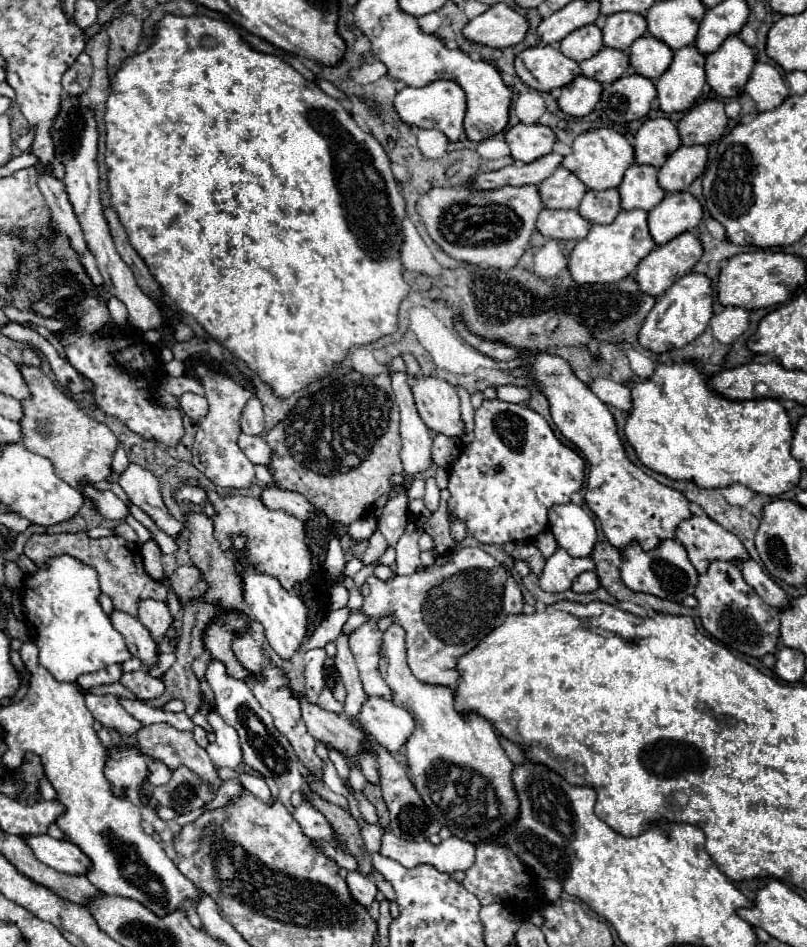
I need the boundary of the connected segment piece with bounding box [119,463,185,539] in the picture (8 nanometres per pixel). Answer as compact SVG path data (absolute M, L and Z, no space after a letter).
M131 463L129 469L119 477L119 485L123 487L123 491L127 493L131 503L137 505L139 509L143 509L163 533L167 533L173 539L177 539L181 535L185 525L181 521L173 519L173 515L167 511L167 507L161 499L161 493L159 493L159 483L149 471Z

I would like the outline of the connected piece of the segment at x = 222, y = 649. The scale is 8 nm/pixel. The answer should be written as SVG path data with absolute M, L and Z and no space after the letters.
M231 611L219 617L219 621L211 623L205 631L205 647L211 653L213 659L219 659L227 665L227 673L237 679L247 679L247 671L241 667L241 663L235 659L231 651L231 639L233 633L245 633L247 623L241 615L241 611Z

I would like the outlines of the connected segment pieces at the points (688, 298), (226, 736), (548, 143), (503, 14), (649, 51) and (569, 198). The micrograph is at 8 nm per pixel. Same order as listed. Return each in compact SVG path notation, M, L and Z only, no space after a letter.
M687 273L683 275L671 289L667 289L651 309L649 317L645 319L641 331L639 331L639 343L645 349L651 349L655 353L665 353L665 347L683 347L691 343L695 337L699 337L705 327L709 325L709 319L713 317L713 289L711 279L703 273Z
M211 711L207 719L217 737L213 743L207 745L207 755L211 757L215 769L227 767L227 769L239 771L243 763L243 753L241 753L237 731L231 725L225 725L225 721L219 717L217 711Z
M519 123L505 133L505 141L511 147L513 159L519 159L523 163L531 163L531 161L551 153L557 137L555 137L555 131L547 125Z
M497 3L483 15L469 21L463 35L475 43L489 47L511 47L525 39L529 21L507 3Z
M643 35L631 45L629 59L635 73L657 81L665 69L669 69L673 61L673 49L669 49L669 45L663 41L657 41L653 35Z
M559 167L539 185L539 193L545 207L549 209L577 209L587 189L585 185L581 185L581 181L577 181L575 173L569 173L565 167Z

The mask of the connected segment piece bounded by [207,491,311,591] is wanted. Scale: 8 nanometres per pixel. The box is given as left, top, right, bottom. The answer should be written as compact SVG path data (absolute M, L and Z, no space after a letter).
M209 491L207 499L217 511L217 517L213 517L213 525L215 537L221 543L223 551L229 549L231 537L243 535L249 541L247 563L253 563L257 571L275 577L287 591L291 591L295 583L301 583L309 577L309 549L305 545L305 531L301 521L297 521L293 515L287 515L285 511L271 511L261 501L251 501L251 497L243 495L219 497L215 491Z

